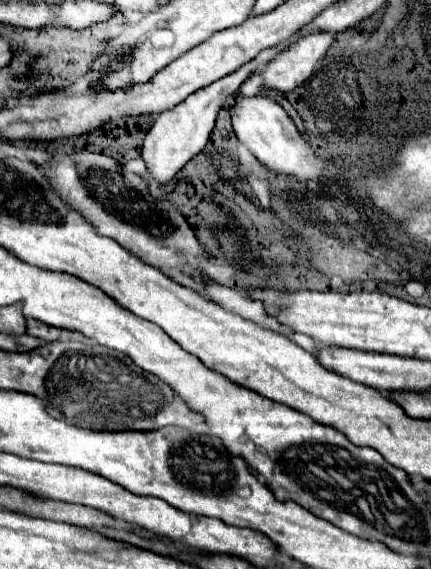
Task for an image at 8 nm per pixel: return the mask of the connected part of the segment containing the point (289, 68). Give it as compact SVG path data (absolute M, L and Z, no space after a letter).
M331 32L305 34L299 42L291 42L283 54L277 54L263 72L263 86L275 88L281 92L291 92L299 84L303 84L319 58L325 56L329 46L333 44Z

